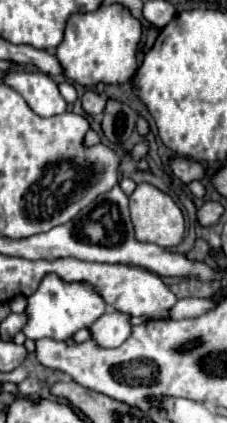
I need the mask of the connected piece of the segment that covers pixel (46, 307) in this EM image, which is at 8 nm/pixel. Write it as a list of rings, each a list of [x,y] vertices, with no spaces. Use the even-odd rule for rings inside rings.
[[[46,274],[42,282],[38,284],[36,292],[28,296],[26,304],[26,324],[22,328],[24,336],[30,340],[38,338],[52,338],[52,340],[68,340],[74,332],[88,328],[98,316],[102,316],[108,310],[108,304],[94,292],[92,284],[86,282],[64,282],[56,274]]]

